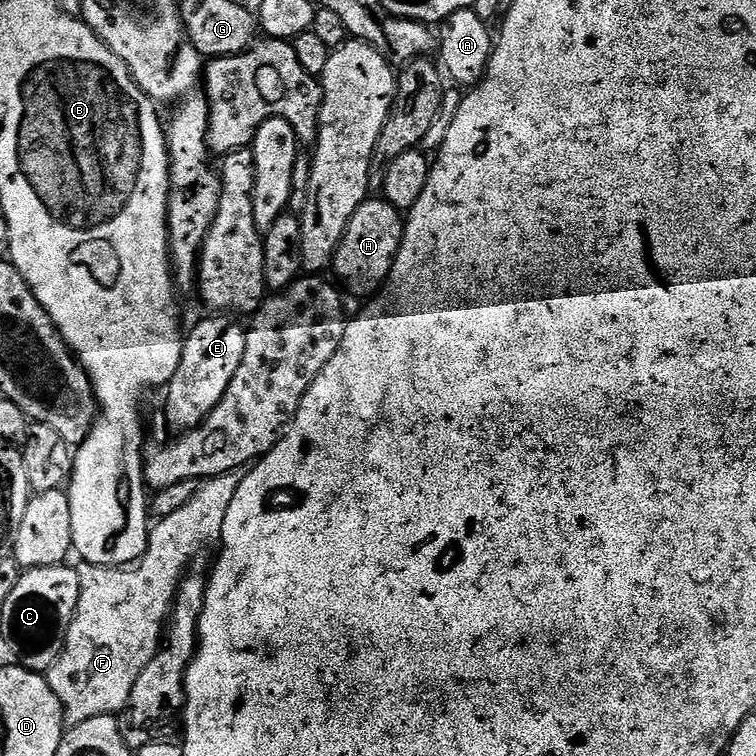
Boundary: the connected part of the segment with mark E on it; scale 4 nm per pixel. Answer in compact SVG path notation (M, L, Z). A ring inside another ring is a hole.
M208 314L189 332L187 329L183 337L182 362L178 362L178 370L174 370L174 378L170 378L163 393L164 420L176 434L193 432L216 409L218 402L222 402L234 374L238 374L246 350L246 328L236 320L239 319L228 314Z

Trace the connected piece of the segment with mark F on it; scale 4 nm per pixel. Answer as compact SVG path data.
M234 471L205 479L197 487L194 498L190 498L190 502L186 502L182 510L174 510L174 514L157 519L151 525L146 550L135 564L118 568L84 564L79 569L80 593L76 613L64 635L60 656L46 673L48 685L64 707L65 725L81 724L99 716L116 716L127 708L130 690L134 690L138 674L146 670L154 654L162 647L168 614L176 600L176 589L189 571L188 563L199 552L206 551L211 544L215 545L219 541L222 526L226 522L226 510L230 510L230 502L238 490L240 478L241 473Z

